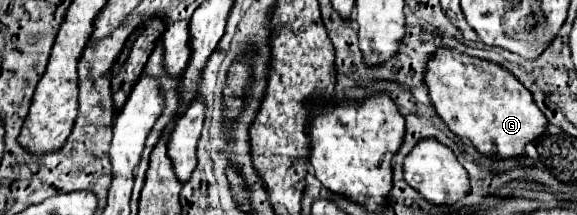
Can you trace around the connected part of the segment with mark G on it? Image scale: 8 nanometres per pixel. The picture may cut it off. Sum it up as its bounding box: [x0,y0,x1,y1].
[425,48,547,158]

